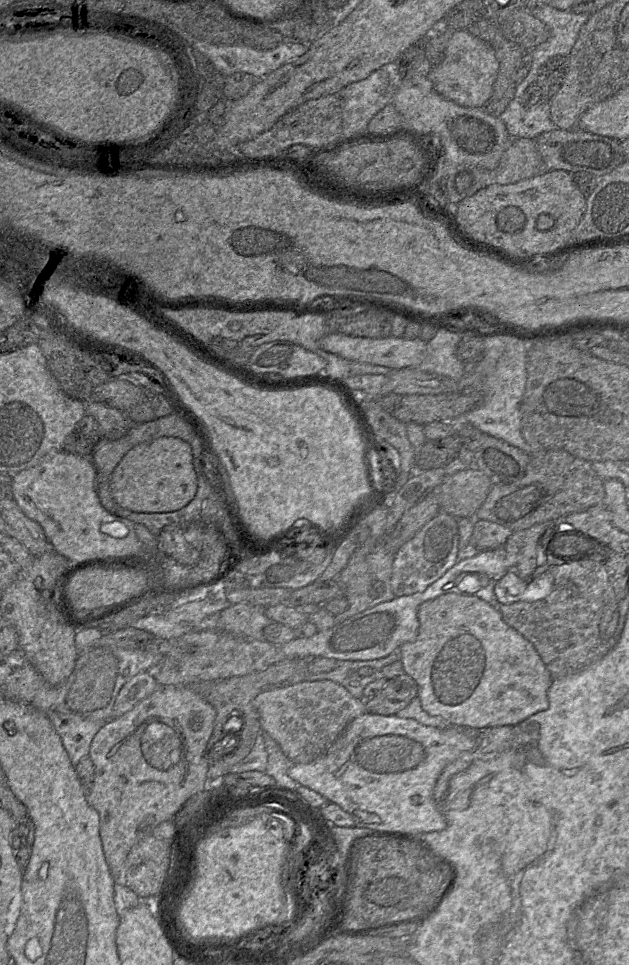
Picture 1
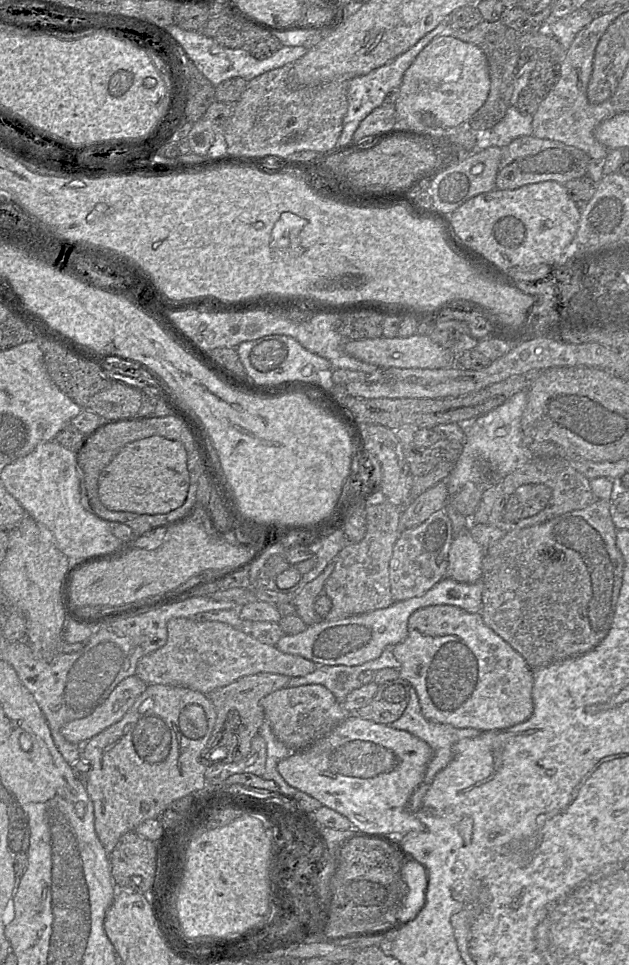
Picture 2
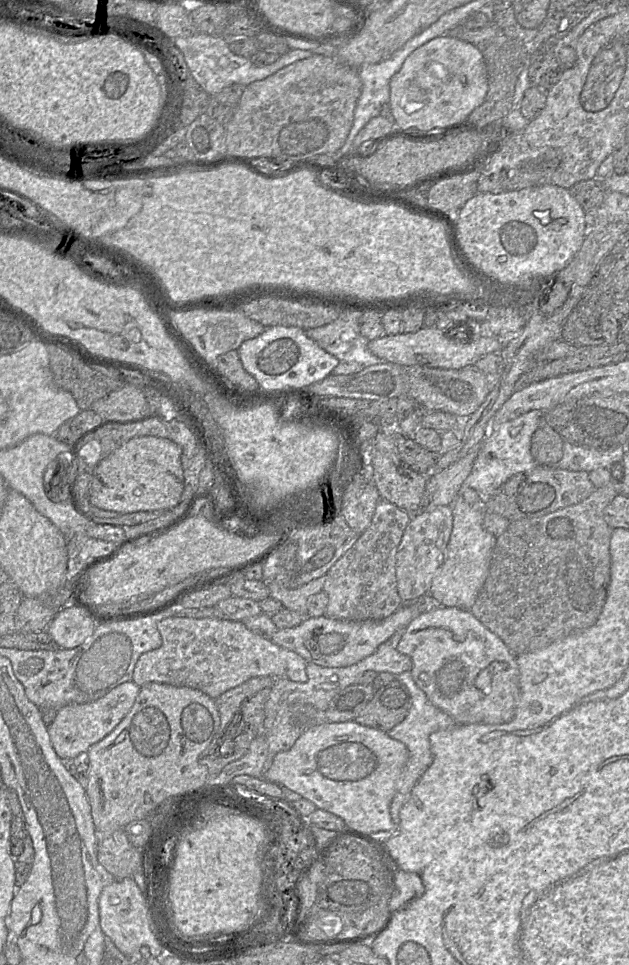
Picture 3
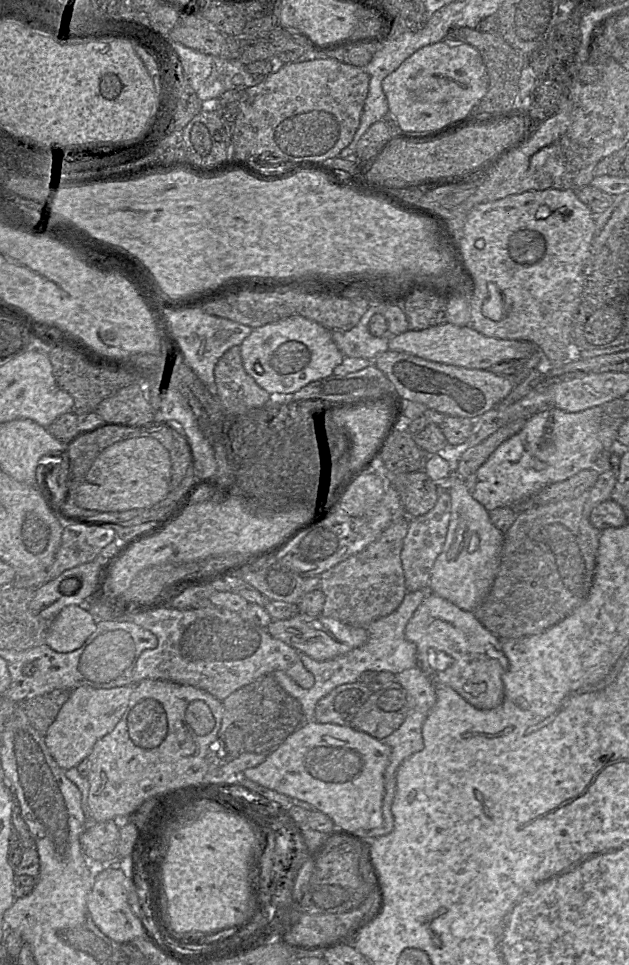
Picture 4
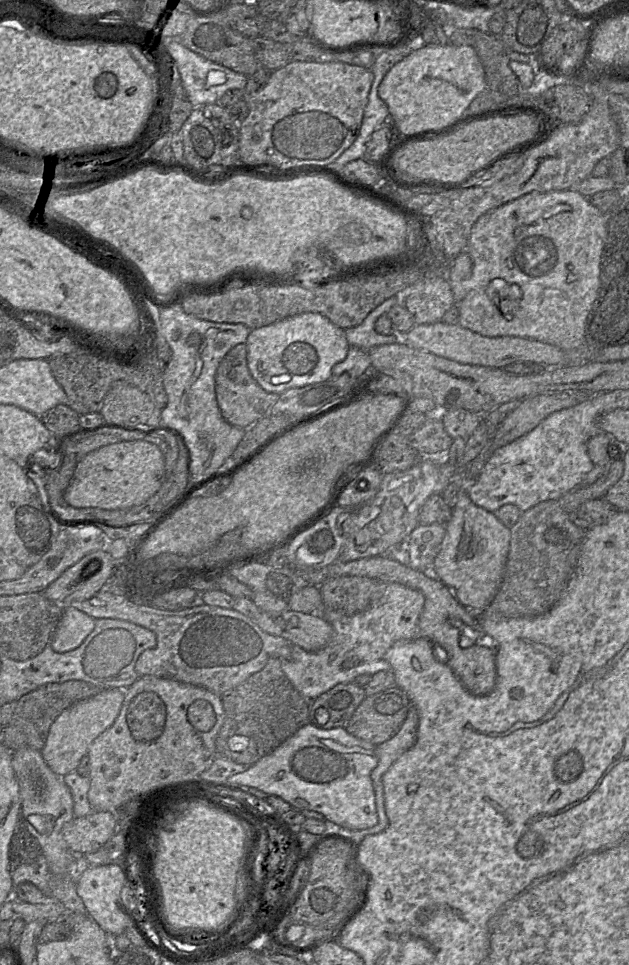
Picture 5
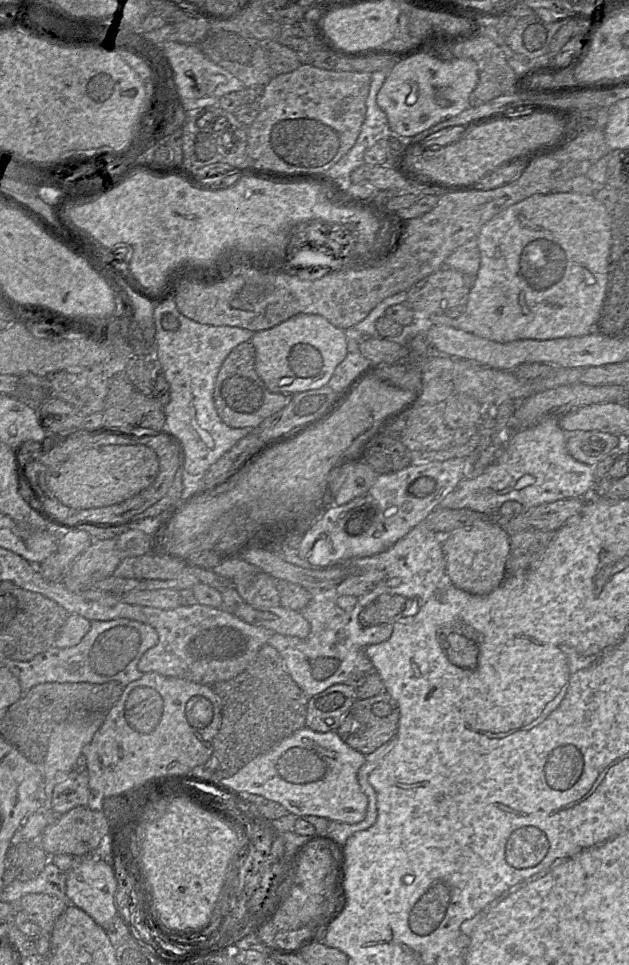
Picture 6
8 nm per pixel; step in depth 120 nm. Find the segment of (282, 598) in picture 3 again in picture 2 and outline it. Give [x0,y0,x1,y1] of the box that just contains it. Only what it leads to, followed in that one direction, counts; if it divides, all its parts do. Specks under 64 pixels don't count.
[285,562,334,625]

